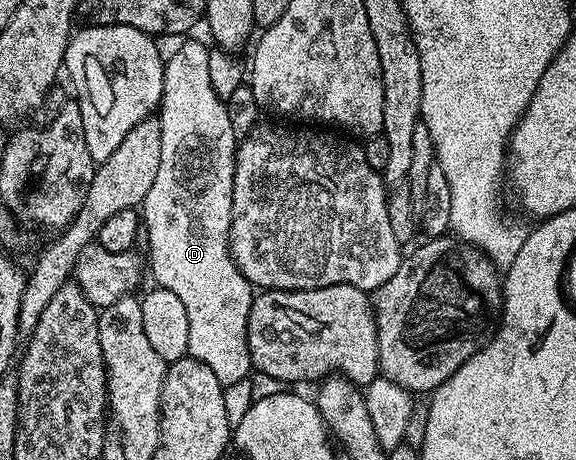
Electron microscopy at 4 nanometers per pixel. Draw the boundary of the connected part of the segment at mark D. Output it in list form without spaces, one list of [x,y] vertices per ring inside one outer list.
[[[189,38],[182,45],[182,49],[179,50],[177,54],[170,61],[166,61],[164,63],[164,84],[162,85],[162,97],[160,98],[160,106],[158,108],[158,118],[160,120],[160,132],[162,133],[162,153],[160,154],[160,160],[158,161],[158,173],[154,176],[154,185],[150,185],[150,193],[146,193],[146,197],[144,198],[142,204],[142,227],[146,232],[146,239],[148,235],[148,259],[152,262],[152,275],[156,280],[154,280],[155,286],[165,287],[166,289],[170,289],[170,293],[174,293],[177,295],[179,299],[182,301],[182,306],[186,309],[186,318],[190,320],[190,345],[188,346],[188,355],[193,359],[197,359],[198,361],[202,361],[202,365],[207,365],[208,368],[214,372],[214,377],[218,377],[218,381],[224,384],[225,388],[232,389],[232,386],[235,383],[240,383],[249,378],[250,372],[253,370],[252,358],[250,357],[250,349],[248,348],[248,318],[250,317],[250,305],[252,304],[252,300],[254,298],[254,288],[251,283],[248,282],[248,278],[244,276],[244,274],[238,270],[236,267],[236,262],[232,260],[232,254],[230,253],[230,249],[228,248],[228,238],[230,237],[230,221],[232,220],[232,190],[234,189],[234,165],[236,164],[236,149],[238,146],[238,136],[234,133],[234,129],[232,128],[232,122],[230,121],[230,113],[228,112],[228,104],[225,100],[221,99],[221,97],[214,91],[213,85],[210,83],[210,74],[209,74],[209,48],[204,48],[202,44],[199,43],[198,40]]]

